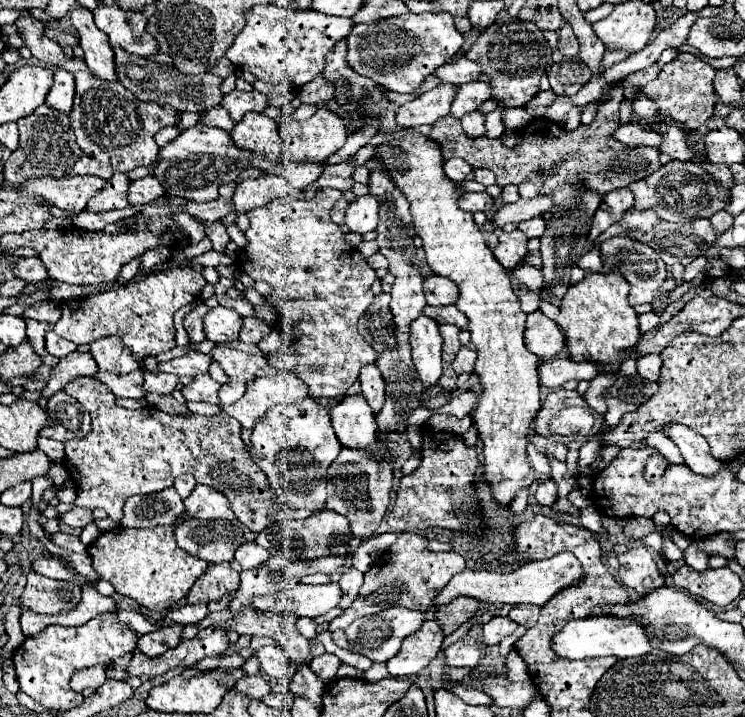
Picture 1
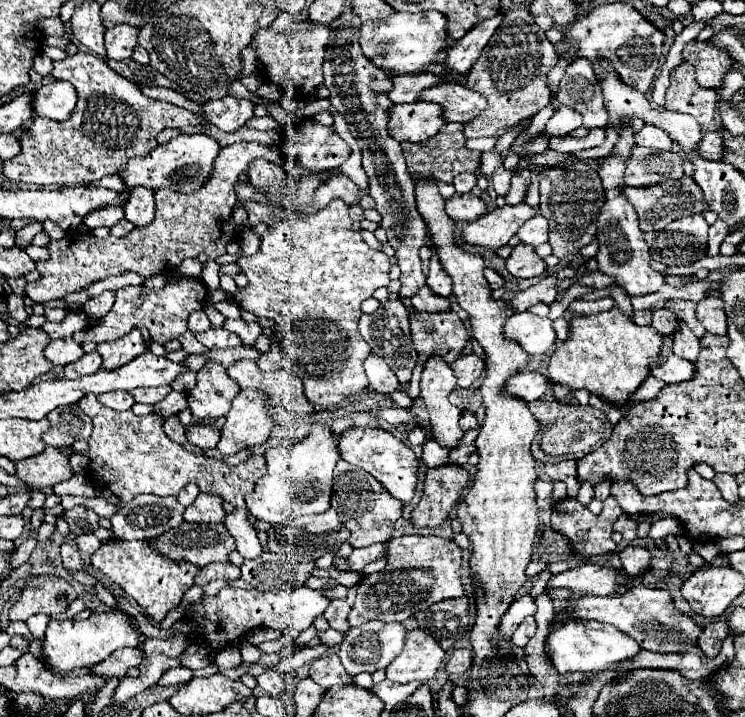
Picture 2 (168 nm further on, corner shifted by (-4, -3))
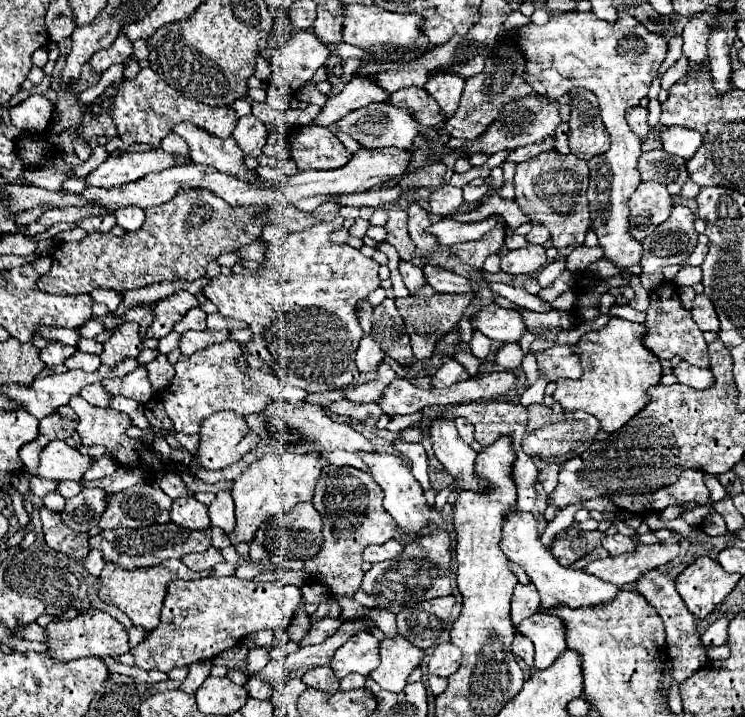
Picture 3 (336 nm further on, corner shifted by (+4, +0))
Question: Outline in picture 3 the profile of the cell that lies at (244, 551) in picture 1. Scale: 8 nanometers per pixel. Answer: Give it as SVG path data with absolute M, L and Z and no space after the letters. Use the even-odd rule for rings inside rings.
M229 490L217 492L217 498L209 504L209 518L211 518L213 526L219 526L225 532L233 530L235 506L233 506L233 498L231 498Z

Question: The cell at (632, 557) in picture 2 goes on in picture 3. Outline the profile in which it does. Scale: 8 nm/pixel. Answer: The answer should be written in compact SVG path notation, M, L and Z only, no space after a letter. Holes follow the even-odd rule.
M615 534L615 536L605 536L601 540L601 546L611 554L611 556L619 556L619 554L625 554L625 552L633 552L635 550L635 540L633 538L627 538L623 534Z

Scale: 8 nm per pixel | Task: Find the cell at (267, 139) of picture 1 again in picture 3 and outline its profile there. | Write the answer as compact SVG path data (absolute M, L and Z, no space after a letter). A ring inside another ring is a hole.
M185 190L185 194L179 194L173 198L173 202L165 202L161 206L145 208L145 222L137 232L127 232L121 238L115 238L113 234L87 234L81 242L69 242L61 244L53 252L53 266L51 272L41 276L37 286L43 292L49 294L91 294L95 288L115 290L115 292L127 292L135 288L145 288L151 284L159 284L165 280L197 280L207 274L207 264L215 260L221 254L237 252L239 248L255 242L261 238L261 232L265 228L265 222L259 220L259 214L267 212L263 206L231 207L221 198L213 194L205 194L205 190Z

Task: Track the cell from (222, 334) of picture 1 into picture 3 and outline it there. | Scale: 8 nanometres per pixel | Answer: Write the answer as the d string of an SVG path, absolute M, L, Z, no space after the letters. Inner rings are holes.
M203 330L203 332L183 332L179 350L181 354L195 354L215 342L225 342L229 338L229 330Z

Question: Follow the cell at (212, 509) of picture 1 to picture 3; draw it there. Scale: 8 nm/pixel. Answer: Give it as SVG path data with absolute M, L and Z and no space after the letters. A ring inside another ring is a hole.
M183 496L173 502L171 522L187 530L205 530L211 526L207 506L197 502L193 496Z

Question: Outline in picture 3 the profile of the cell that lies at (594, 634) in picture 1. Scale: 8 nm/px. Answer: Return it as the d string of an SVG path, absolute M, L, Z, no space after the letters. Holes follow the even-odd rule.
M535 612L533 616L519 622L517 632L529 638L535 646L535 668L551 666L567 648L565 644L565 626L559 618L551 614Z

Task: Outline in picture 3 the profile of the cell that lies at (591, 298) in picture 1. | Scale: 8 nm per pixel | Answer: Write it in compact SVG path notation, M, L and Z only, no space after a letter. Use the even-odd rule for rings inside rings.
M611 318L607 326L601 330L593 330L579 340L583 376L581 380L561 380L557 382L557 390L553 394L555 402L563 406L565 412L583 410L593 414L601 430L607 434L617 432L625 426L637 412L641 412L649 404L647 390L657 386L663 370L659 360L641 346L641 334L645 334L645 326L633 324L621 318Z

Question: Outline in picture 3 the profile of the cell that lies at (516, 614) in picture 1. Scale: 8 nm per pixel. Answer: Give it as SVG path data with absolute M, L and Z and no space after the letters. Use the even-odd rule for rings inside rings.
M515 634L515 640L511 644L511 650L515 656L519 656L527 666L533 668L533 644L531 640L527 640L525 636L521 634Z

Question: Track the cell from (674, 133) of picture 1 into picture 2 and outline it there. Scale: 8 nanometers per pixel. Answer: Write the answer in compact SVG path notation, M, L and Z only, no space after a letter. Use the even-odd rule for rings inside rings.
M645 125L639 133L635 133L635 141L637 141L637 145L647 147L647 149L667 149L669 151L673 147L671 137L653 125L651 127Z

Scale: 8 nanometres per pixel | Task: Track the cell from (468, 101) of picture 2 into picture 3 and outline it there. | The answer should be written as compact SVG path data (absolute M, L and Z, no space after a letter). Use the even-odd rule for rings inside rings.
M401 88L395 94L391 94L387 102L395 108L407 108L421 126L431 128L443 122L437 102L433 102L433 98L429 98L429 94L425 94L425 90L421 88Z

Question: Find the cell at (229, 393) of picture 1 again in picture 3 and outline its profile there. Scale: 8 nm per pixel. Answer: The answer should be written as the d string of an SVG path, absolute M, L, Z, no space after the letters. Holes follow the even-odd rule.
M277 404L269 410L261 412L259 416L253 414L253 418L247 420L251 432L255 432L265 444L269 446L281 446L293 454L319 454L333 466L353 466L363 472L371 472L367 464L359 458L359 452L375 452L375 446L371 440L367 440L363 434L353 430L347 424L339 424L331 420L321 406L315 404L303 404L303 406L291 406L291 404Z

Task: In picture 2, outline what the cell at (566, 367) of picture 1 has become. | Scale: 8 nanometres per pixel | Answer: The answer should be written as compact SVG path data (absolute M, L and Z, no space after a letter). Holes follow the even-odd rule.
M521 371L517 375L519 377L513 377L513 381L509 381L509 393L513 391L517 397L525 397L529 403L543 399L543 395L553 387L553 383L537 371Z

